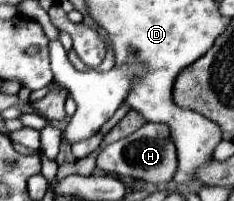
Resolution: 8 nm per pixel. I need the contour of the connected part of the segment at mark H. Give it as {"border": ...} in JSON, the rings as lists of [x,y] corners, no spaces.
{"border":[[[146,123],[138,131],[134,131],[130,137],[120,139],[106,149],[100,151],[96,159],[96,167],[108,175],[118,177],[134,177],[138,181],[162,185],[168,183],[176,173],[176,147],[170,139],[170,129],[166,123]]]}

